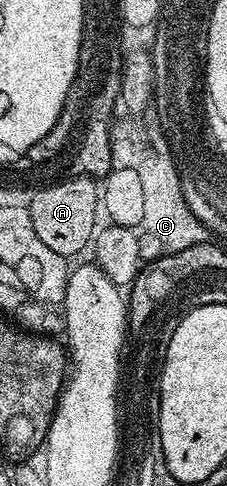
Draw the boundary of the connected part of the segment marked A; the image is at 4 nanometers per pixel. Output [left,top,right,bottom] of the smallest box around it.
[29,176,101,256]

